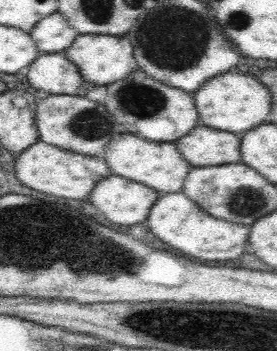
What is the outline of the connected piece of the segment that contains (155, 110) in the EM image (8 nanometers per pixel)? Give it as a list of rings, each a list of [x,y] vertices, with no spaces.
[[[139,69],[107,86],[104,106],[115,121],[121,123],[129,133],[157,143],[176,142],[198,126],[198,113],[191,95],[193,93],[171,89]]]

